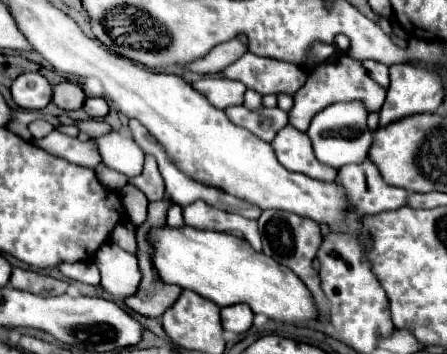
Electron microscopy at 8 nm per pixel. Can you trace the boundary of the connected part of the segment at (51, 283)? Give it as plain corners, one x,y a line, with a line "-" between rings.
14,268
10,284
18,290
40,294
40,296
58,296
58,294
64,294
68,288
68,282
64,280
56,280
48,274
34,272
34,270
22,270
22,268

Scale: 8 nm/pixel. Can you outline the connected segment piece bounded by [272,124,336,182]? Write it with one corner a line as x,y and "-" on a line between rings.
286,124
276,134
276,138
272,140
272,148
276,152
278,162
284,168
288,168
292,172
302,172
302,174
306,174
310,178
316,178
316,180
334,182
336,170
318,162
306,132
300,132
294,126

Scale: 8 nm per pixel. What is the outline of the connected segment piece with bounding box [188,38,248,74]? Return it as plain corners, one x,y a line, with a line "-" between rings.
232,38
224,44
218,44
206,58
200,58
192,64
188,64
188,70
192,72
200,72
200,74
214,74
214,72
222,72
228,64
232,64
234,60
238,60
248,48
238,40

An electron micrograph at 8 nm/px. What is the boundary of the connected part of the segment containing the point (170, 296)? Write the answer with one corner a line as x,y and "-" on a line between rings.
146,240
146,254
140,254
140,272
142,272
140,286
138,286
136,294
132,294
124,300
126,306
144,316
152,316
152,318
164,314
164,310
176,302
182,288
160,280
156,268
152,266
152,260
150,260
148,240

